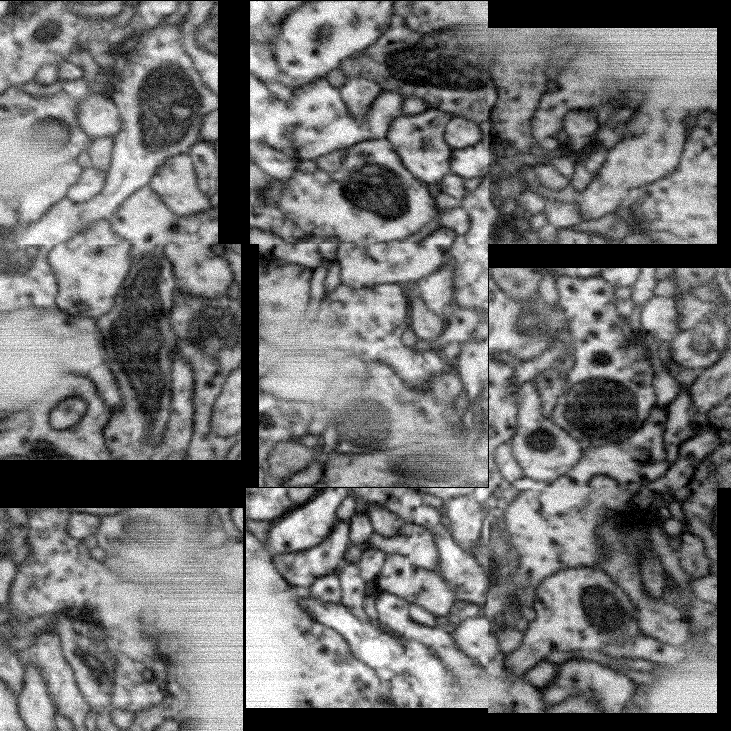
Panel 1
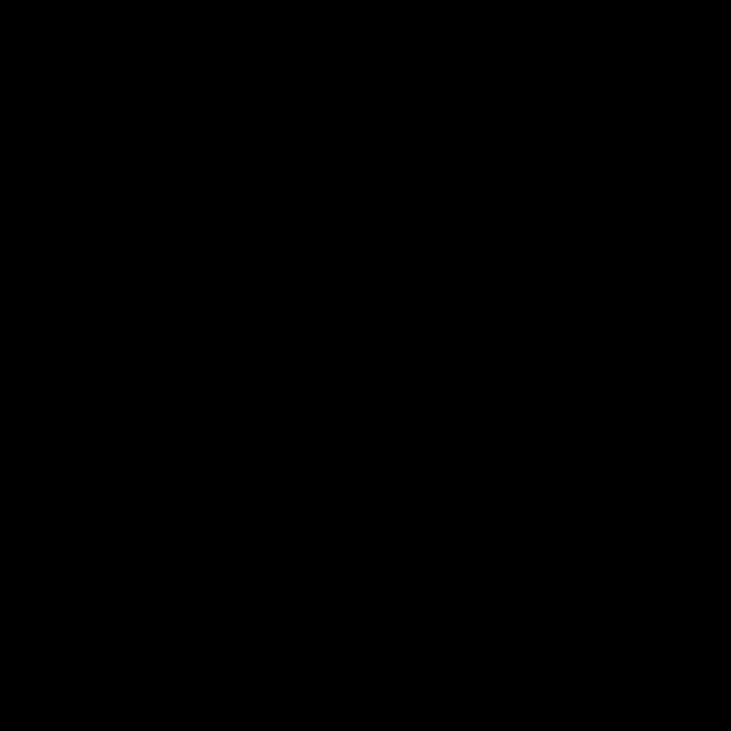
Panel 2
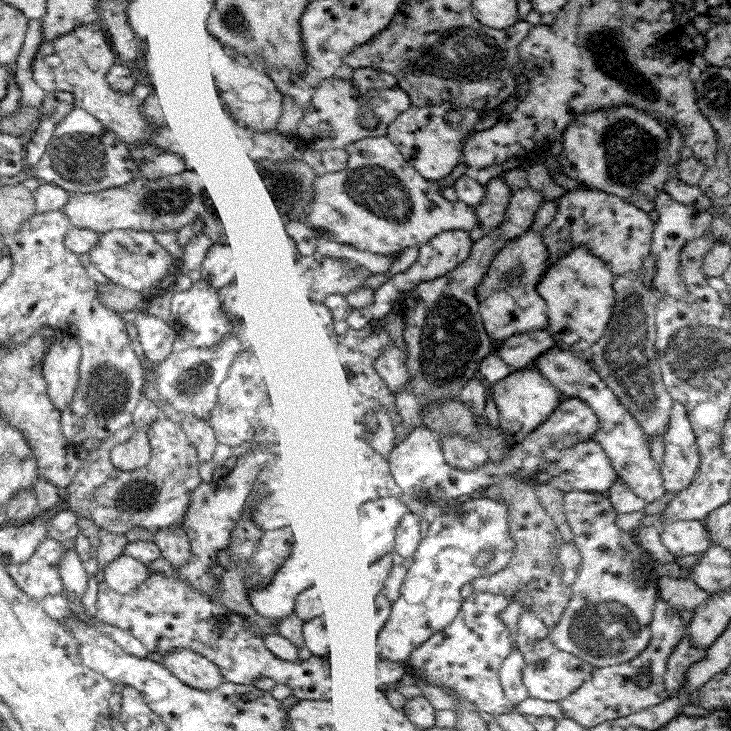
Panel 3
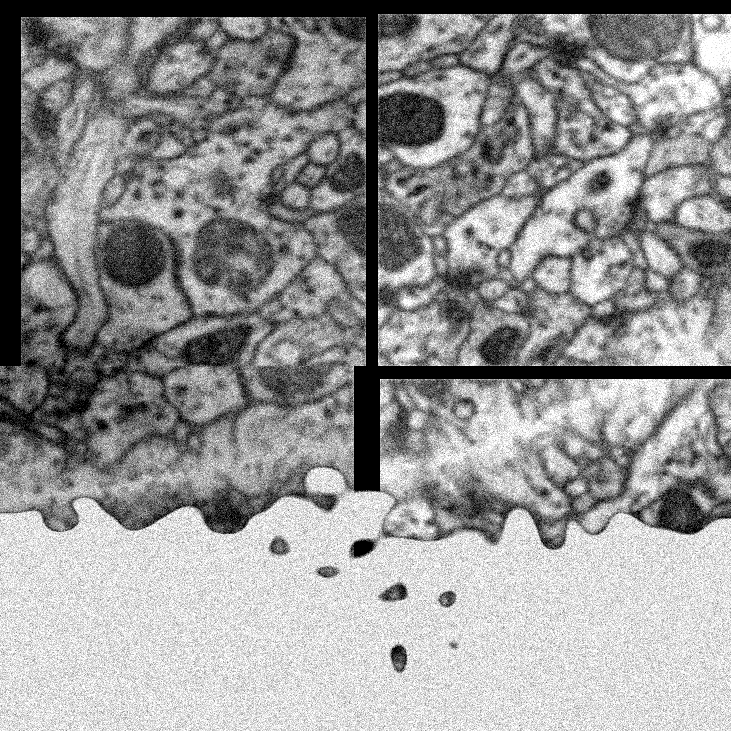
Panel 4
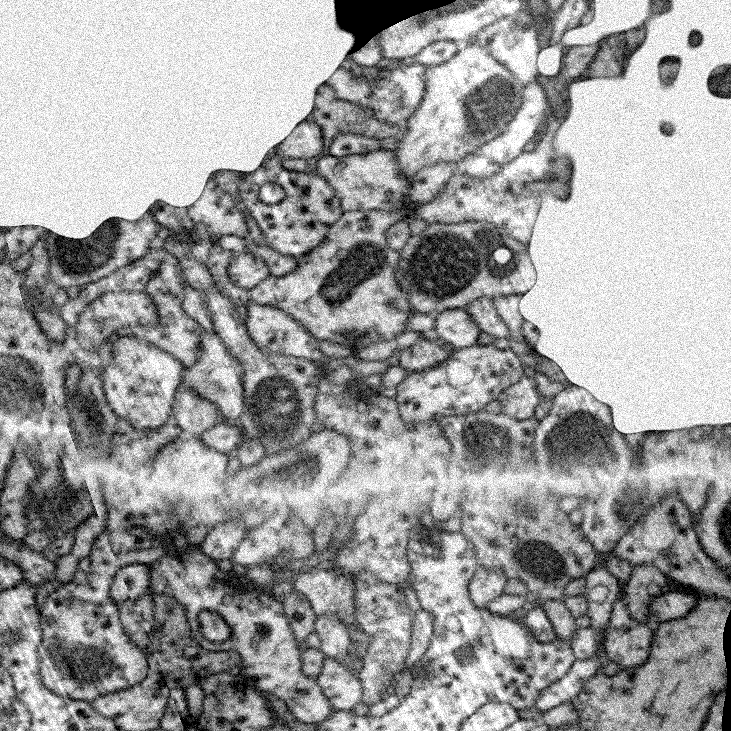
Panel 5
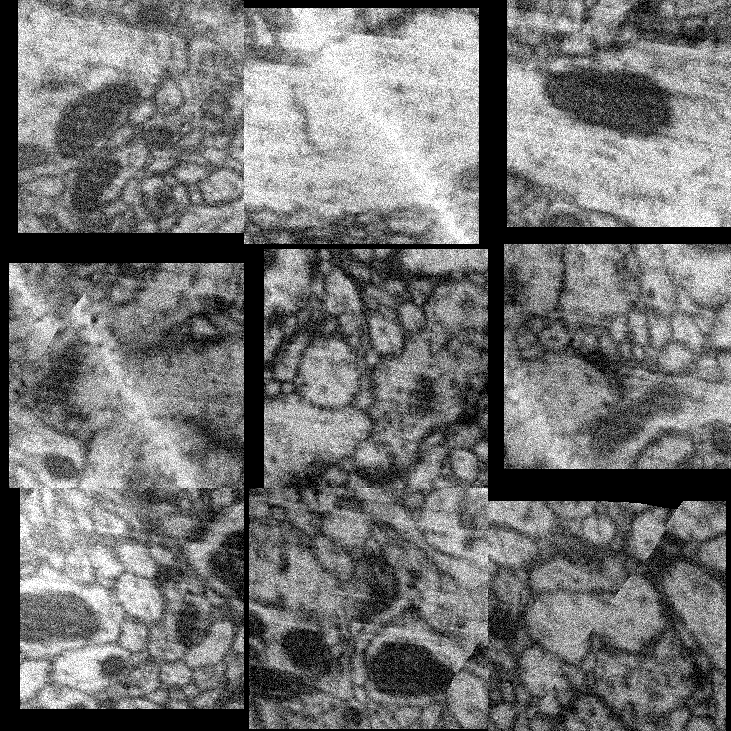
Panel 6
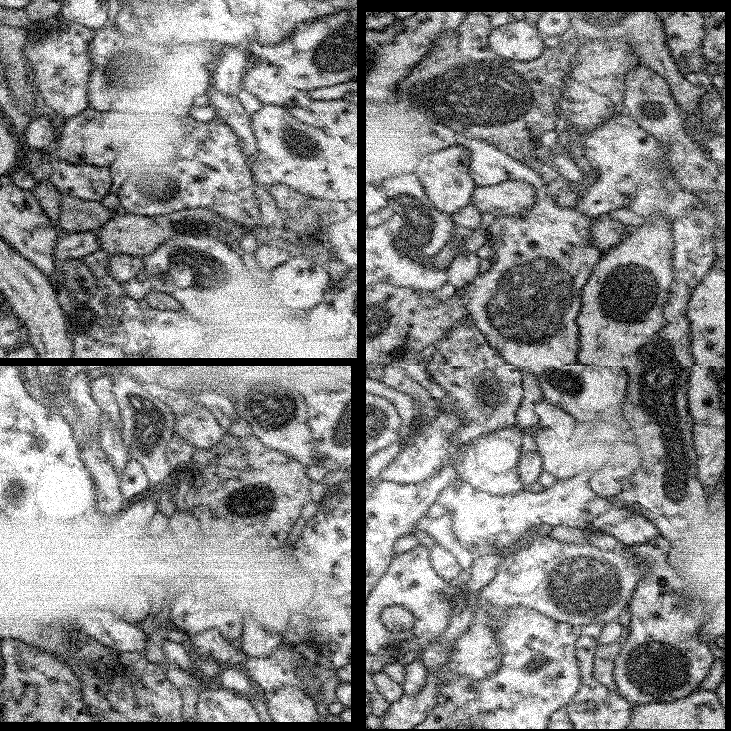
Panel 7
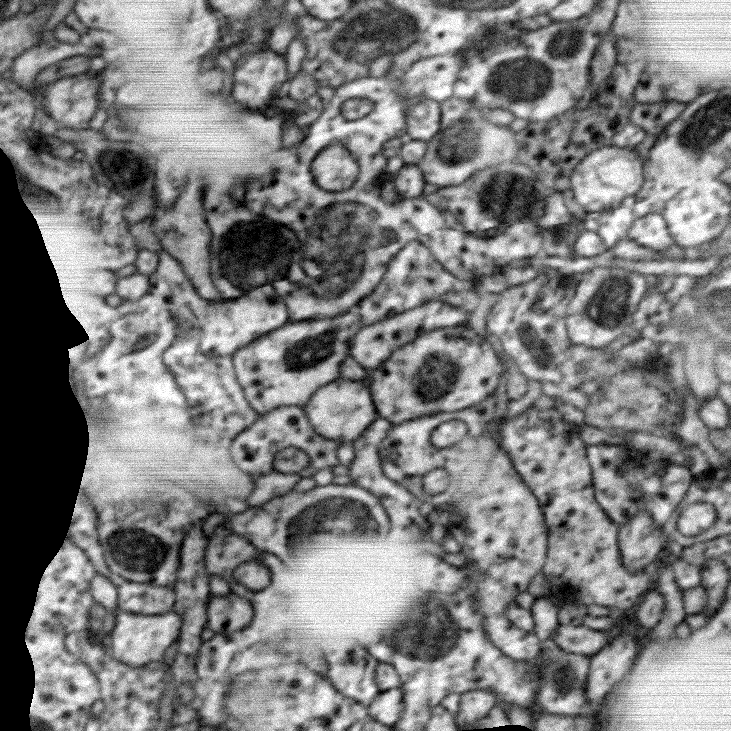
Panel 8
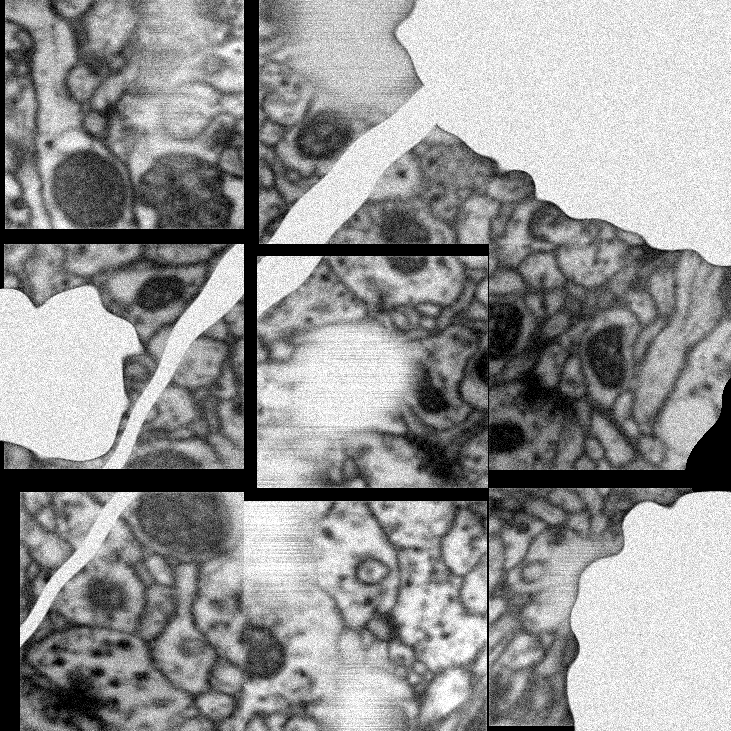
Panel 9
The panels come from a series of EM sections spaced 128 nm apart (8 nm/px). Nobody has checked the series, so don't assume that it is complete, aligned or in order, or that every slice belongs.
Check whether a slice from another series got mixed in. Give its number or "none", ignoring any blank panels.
6

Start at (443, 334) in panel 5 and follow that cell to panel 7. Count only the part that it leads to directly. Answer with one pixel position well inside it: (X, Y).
(297, 285)

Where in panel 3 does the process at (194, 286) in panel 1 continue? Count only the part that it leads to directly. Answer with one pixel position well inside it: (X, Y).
(676, 224)

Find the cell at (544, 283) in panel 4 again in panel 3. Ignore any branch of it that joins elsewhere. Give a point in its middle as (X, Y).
(157, 340)

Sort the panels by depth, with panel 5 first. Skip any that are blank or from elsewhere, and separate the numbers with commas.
5, 3, 1, 7, 9, 8, 4

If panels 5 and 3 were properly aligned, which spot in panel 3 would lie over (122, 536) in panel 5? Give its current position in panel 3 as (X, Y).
(585, 462)

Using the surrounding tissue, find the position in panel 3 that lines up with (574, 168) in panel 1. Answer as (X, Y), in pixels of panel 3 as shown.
(311, 640)

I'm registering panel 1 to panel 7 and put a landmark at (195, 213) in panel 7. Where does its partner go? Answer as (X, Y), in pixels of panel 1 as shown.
(402, 450)

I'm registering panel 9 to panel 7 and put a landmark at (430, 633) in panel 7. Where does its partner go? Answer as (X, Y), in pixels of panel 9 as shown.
(338, 590)

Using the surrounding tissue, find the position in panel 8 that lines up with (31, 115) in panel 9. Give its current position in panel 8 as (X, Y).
(189, 197)

